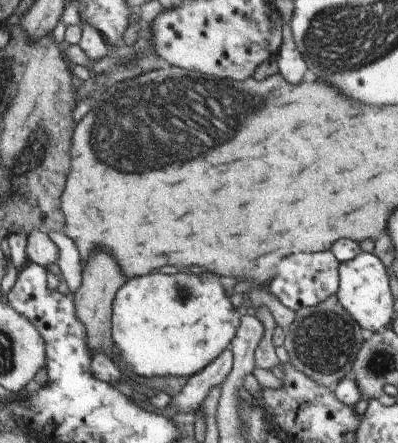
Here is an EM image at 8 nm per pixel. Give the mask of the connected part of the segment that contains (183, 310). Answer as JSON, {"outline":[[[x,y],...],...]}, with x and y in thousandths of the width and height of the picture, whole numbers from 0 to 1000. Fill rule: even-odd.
{"outline":[[[379,614],[369,623],[327,628],[299,650],[281,686],[281,777],[294,781],[314,826],[354,853],[480,849],[525,826],[590,763],[606,731],[606,711],[593,704],[598,686],[580,655],[560,650],[535,619],[415,623],[405,614]]]}

